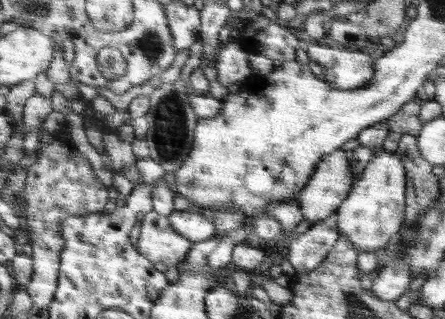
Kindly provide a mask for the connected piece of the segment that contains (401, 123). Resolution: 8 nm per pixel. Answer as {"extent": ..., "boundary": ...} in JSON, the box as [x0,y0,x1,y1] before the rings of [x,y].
{"extent":[383,100,424,152],"boundary":[[[412,100],[406,103],[397,114],[392,115],[389,119],[385,119],[388,125],[388,132],[383,142],[384,150],[391,152],[396,150],[403,134],[417,136],[420,129],[424,126],[418,118],[421,106],[422,102]]]}

